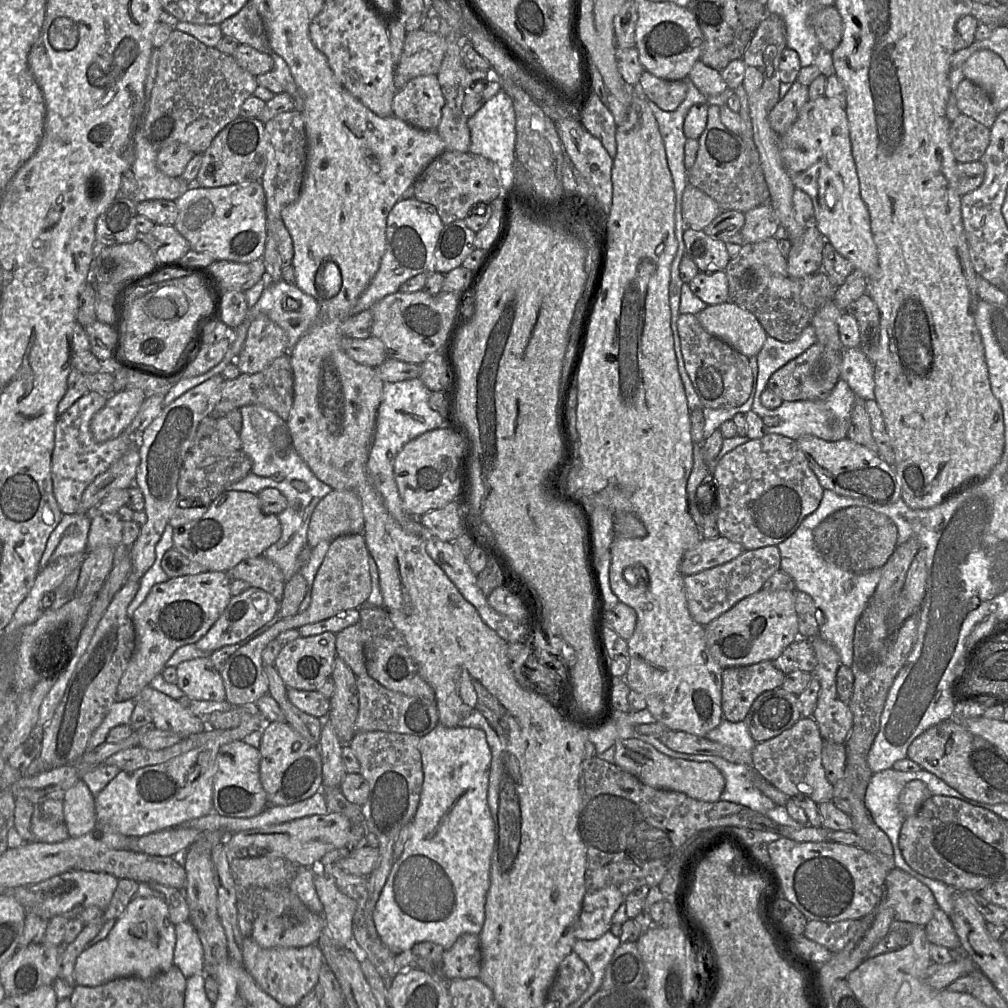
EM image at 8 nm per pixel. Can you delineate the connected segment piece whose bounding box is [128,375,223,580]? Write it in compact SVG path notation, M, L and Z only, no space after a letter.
M215 375L188 390L169 405L149 424L138 437L140 462L134 485L143 494L146 523L140 527L136 541L128 548L132 573L128 580L139 580L155 561L155 547L169 522L173 504L179 497L177 483L184 457L192 445L200 422L214 415L219 400L223 378Z

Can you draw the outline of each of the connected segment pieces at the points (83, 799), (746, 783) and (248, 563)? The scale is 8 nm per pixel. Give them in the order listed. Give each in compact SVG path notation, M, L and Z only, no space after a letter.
M82 780L67 791L63 802L64 823L70 838L84 836L96 828L95 799Z
M618 721L616 726L618 740L637 738L672 758L696 762L711 762L720 770L725 778L725 788L721 794L722 800L744 805L765 815L776 806L770 798L762 794L753 785L752 771L754 770L752 765L732 763L719 756L676 752L664 745L660 739L638 733L635 727L634 725L625 723L625 721Z
M264 555L243 560L226 573L230 580L244 580L250 586L271 594L278 602L282 600L284 575L280 568Z

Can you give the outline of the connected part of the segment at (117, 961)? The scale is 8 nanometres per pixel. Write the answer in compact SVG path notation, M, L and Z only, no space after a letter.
M161 893L135 896L106 938L89 943L78 956L74 967L76 985L96 987L126 976L148 978L174 965L175 925Z

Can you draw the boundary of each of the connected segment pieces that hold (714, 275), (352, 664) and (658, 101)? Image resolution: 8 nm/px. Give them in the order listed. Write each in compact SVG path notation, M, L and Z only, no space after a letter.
M700 271L690 282L693 294L707 305L722 304L728 301L729 288L725 271Z
M360 622L336 634L336 656L359 677L367 675Z
M644 70L639 82L647 98L663 111L673 112L686 98L687 84L684 80L664 80Z

